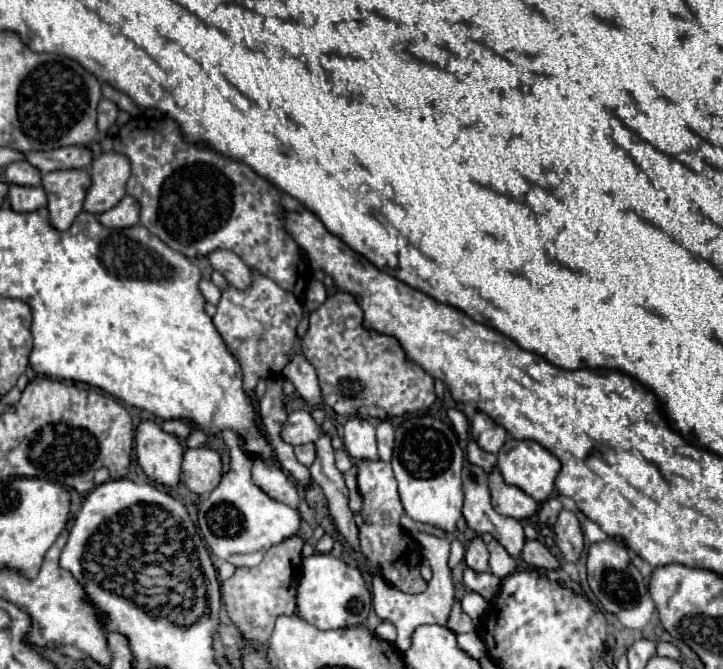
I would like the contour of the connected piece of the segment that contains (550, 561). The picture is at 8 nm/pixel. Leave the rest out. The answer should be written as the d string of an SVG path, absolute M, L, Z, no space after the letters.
M527 540L523 548L523 562L543 568L543 570L559 570L561 562L547 550L547 546L539 540Z

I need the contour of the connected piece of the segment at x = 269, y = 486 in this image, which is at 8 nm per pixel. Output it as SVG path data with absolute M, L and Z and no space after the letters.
M261 458L253 460L253 482L273 500L291 504L291 508L299 506L299 494L295 482L285 470L271 464L269 460L261 460Z

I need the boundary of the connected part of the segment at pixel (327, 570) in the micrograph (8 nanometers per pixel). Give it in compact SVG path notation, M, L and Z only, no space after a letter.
M315 552L303 558L301 582L297 588L297 616L319 630L359 626L371 610L371 592L359 572L331 554Z

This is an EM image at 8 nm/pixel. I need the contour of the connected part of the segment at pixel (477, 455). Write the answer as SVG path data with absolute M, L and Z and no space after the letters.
M469 442L469 448L467 448L467 454L469 454L469 462L483 468L487 474L497 466L497 456L495 454L479 452L479 448L475 448L475 444L471 444L471 442Z

